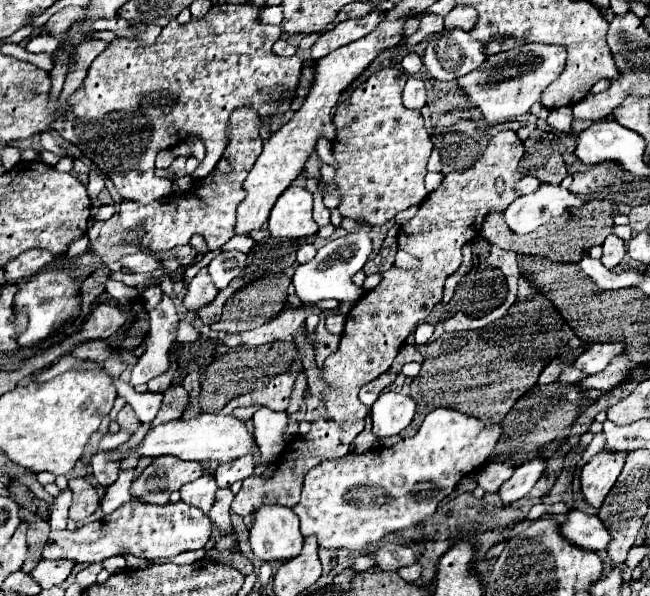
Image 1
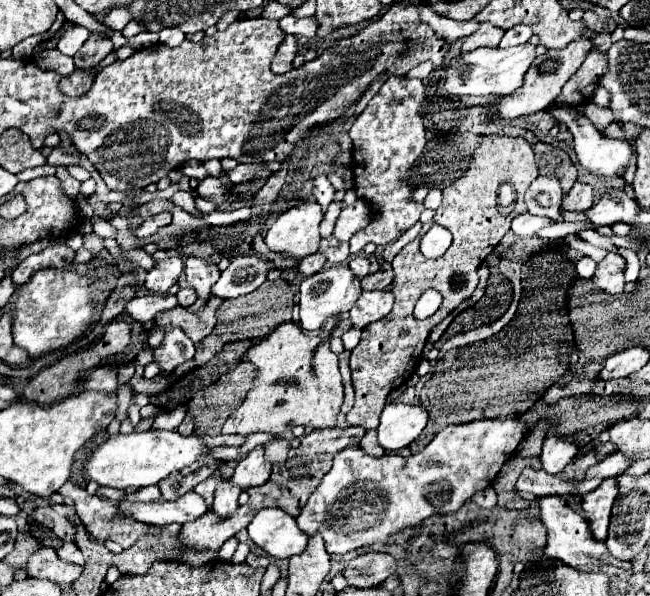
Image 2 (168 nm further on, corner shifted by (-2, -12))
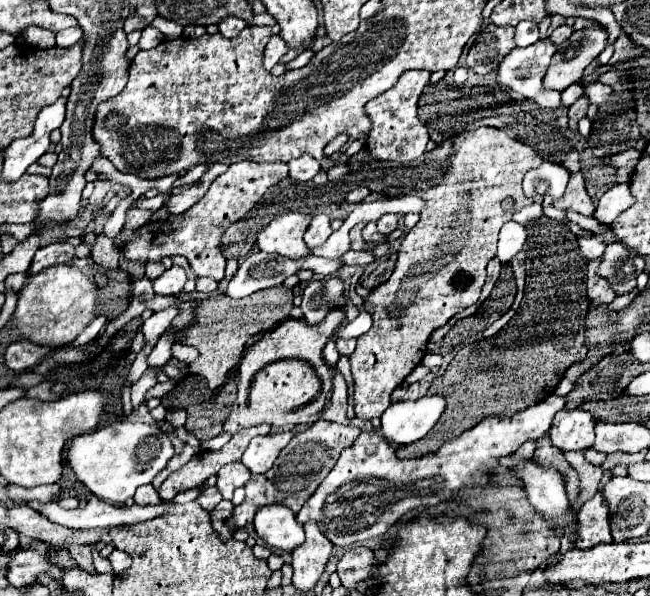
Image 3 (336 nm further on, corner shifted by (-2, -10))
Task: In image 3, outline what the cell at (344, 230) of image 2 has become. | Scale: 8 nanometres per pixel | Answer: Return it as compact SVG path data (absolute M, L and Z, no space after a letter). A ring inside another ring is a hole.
M370 222L370 224L366 224L366 226L364 226L362 236L364 236L364 240L368 240L368 242L386 242L386 236L378 234L378 230L376 230L376 224L374 224L374 222Z

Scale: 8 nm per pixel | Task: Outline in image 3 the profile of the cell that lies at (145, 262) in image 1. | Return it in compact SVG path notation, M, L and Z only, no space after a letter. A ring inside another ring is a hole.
M172 266L154 280L154 292L156 294L180 294L184 282L186 282L184 268Z

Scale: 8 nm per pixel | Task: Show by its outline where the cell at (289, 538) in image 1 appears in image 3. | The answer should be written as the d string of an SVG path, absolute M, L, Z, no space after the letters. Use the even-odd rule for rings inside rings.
M280 504L262 506L254 518L254 528L268 546L286 552L304 542L304 528L296 522L294 512Z

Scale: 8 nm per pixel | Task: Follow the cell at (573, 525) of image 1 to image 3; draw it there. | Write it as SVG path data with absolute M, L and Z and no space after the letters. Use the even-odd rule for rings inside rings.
M534 460L522 464L514 472L524 480L524 490L536 512L540 512L542 518L552 524L552 532L558 538L570 540L574 548L574 542L578 538L578 524L576 516L570 510L560 472L554 468L542 468Z

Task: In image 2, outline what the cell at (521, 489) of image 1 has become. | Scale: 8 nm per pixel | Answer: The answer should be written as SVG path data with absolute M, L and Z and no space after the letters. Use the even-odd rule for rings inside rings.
M548 434L544 440L544 448L540 454L542 468L550 474L560 474L568 462L572 462L578 454L578 444L570 438L562 438L560 434Z

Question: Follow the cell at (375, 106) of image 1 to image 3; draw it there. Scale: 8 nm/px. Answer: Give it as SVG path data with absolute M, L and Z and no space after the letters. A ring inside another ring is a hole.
M408 70L398 78L398 84L378 98L370 100L366 104L366 114L372 120L370 134L366 136L366 150L376 160L390 160L390 162L406 162L416 160L426 152L426 144L430 140L426 126L420 122L416 110L418 110L418 98L428 84L430 72L426 70Z

